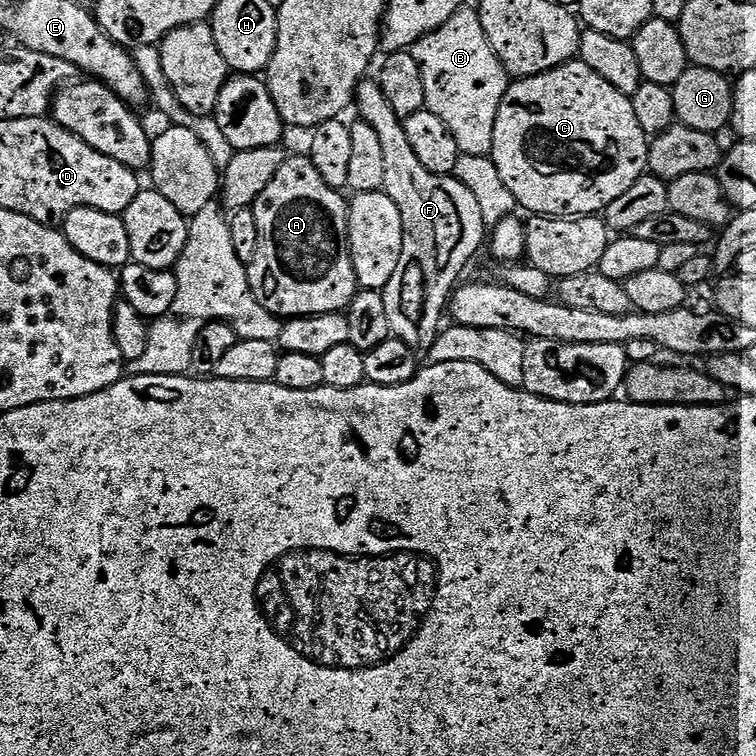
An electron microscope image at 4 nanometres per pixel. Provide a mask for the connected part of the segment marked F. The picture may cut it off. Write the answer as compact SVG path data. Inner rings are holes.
M365 78L356 85L356 95L354 97L354 108L360 111L359 119L363 123L374 126L374 131L378 134L378 139L382 142L382 163L384 168L384 187L382 191L390 198L390 202L394 202L394 206L398 206L398 210L402 214L402 254L398 258L398 270L394 270L390 282L386 282L386 286L382 289L384 301L386 302L386 318L390 318L390 326L392 327L392 336L397 340L406 342L411 348L417 350L431 349L432 344L436 341L438 333L441 331L442 323L440 319L446 316L446 309L450 304L450 297L458 287L456 279L460 276L460 271L467 266L472 260L472 255L480 248L480 243L486 240L486 225L483 220L482 209L478 206L478 200L474 194L467 189L462 181L456 179L455 176L435 176L430 170L426 170L426 166L422 166L422 162L418 162L418 157L414 155L414 150L410 147L410 138L406 138L406 130L404 129L404 120L398 114L394 114L394 110L390 106L390 102L386 102L386 94L381 90L379 83L375 79Z

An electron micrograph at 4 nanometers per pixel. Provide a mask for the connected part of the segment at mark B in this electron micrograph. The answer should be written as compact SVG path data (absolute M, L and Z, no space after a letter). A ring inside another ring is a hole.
M461 8L438 30L423 36L414 45L414 55L422 70L425 109L446 122L463 155L491 157L494 122L510 77L482 30L479 11Z

